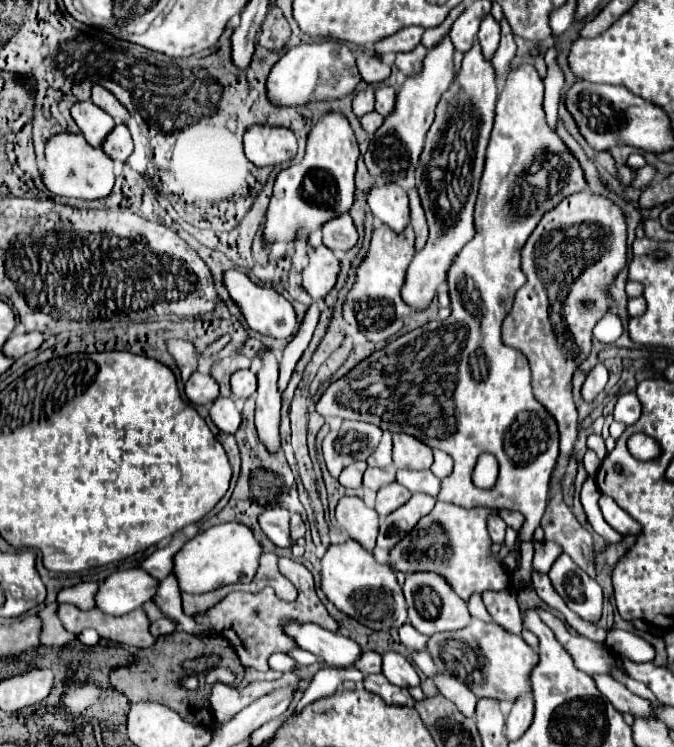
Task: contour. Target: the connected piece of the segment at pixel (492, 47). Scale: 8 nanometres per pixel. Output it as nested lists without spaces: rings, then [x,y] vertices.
[[[492,16],[484,18],[478,32],[478,42],[482,46],[482,54],[486,56],[486,60],[492,60],[500,42],[500,24]]]

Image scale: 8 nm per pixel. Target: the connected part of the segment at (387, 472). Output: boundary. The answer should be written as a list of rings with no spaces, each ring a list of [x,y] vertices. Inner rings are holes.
[[[388,466],[388,468],[366,468],[364,486],[370,488],[370,490],[380,490],[382,486],[394,482],[394,474],[396,474],[394,466]]]

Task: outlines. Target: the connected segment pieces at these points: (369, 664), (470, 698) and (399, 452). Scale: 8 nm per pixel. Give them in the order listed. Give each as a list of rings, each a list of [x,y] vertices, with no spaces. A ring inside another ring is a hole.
[[[364,652],[362,654],[362,660],[356,662],[356,668],[368,676],[368,674],[380,674],[382,672],[382,654],[378,652]]]
[[[444,674],[434,676],[434,684],[438,686],[440,694],[446,696],[450,702],[454,702],[458,708],[462,708],[462,712],[466,716],[474,714],[478,698],[474,696],[474,692],[470,692],[470,688],[466,688],[466,684],[458,682],[458,680],[450,678],[450,676],[444,676]]]
[[[392,434],[394,442],[394,466],[406,466],[406,470],[428,470],[432,466],[432,448],[406,434]]]

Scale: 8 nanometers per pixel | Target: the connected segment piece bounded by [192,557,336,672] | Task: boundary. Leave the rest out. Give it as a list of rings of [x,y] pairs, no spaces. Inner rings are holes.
[[[279,557],[278,567],[280,572],[290,578],[294,582],[294,586],[298,588],[298,600],[296,602],[284,602],[278,600],[272,588],[264,588],[262,592],[250,594],[250,592],[230,592],[228,596],[224,596],[218,604],[214,604],[214,608],[210,608],[210,612],[202,612],[198,616],[192,616],[196,620],[196,624],[208,624],[214,636],[222,636],[226,638],[234,652],[238,654],[242,666],[248,668],[256,668],[260,672],[268,672],[268,658],[274,652],[290,652],[292,648],[298,648],[298,644],[294,644],[294,640],[290,640],[288,636],[284,636],[282,632],[282,624],[286,624],[286,620],[300,620],[300,622],[316,622],[322,628],[334,630],[336,622],[334,618],[328,614],[328,610],[324,608],[324,604],[320,602],[320,598],[316,596],[314,590],[314,580],[312,574],[306,570],[304,564],[290,560],[290,558]]]

